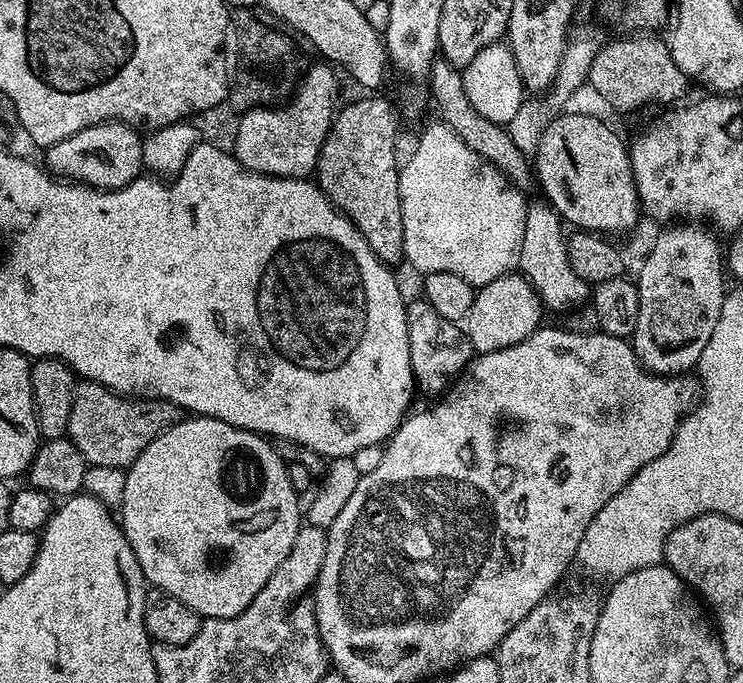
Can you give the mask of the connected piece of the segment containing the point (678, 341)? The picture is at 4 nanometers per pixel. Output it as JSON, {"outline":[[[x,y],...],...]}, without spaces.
{"outline":[[[676,222],[661,228],[664,229],[657,234],[656,241],[640,268],[640,280],[636,284],[638,326],[634,326],[630,343],[640,363],[648,371],[655,372],[658,376],[678,376],[695,369],[698,358],[702,358],[702,350],[706,350],[706,342],[710,342],[714,334],[714,326],[722,314],[722,302],[726,295],[726,264],[722,259],[722,244],[711,236],[713,233],[703,223]]]}

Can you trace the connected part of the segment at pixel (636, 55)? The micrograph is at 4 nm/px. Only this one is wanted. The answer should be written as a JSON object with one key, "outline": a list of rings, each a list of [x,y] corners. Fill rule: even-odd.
{"outline":[[[628,34],[621,40],[604,42],[590,66],[587,87],[620,112],[632,112],[646,104],[672,104],[683,101],[690,81],[678,68],[667,43],[656,34]]]}

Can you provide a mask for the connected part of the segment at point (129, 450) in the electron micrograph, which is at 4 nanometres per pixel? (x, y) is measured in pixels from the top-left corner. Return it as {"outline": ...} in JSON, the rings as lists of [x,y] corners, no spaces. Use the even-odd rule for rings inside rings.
{"outline":[[[81,379],[72,390],[67,439],[82,450],[89,466],[114,466],[128,469],[171,424],[178,419],[175,404],[165,400],[142,400],[119,396],[93,380]]]}

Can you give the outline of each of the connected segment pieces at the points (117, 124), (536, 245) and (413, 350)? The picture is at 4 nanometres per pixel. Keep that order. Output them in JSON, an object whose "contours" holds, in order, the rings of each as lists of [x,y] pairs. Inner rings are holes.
{"contours":[[[[107,120],[105,124],[95,124],[86,130],[78,130],[62,142],[47,145],[46,167],[57,177],[87,184],[89,188],[101,190],[125,188],[141,175],[145,167],[143,144],[141,133],[133,125],[123,124],[120,120]]],[[[543,198],[531,201],[526,210],[526,230],[520,234],[518,247],[520,247],[520,268],[519,271],[528,281],[532,283],[532,288],[540,295],[541,305],[552,312],[571,313],[579,309],[581,305],[589,299],[590,286],[578,274],[574,274],[574,266],[570,266],[568,261],[568,236],[564,232],[565,225],[562,223],[560,215],[555,208]]],[[[422,298],[409,299],[406,304],[406,334],[410,338],[410,366],[415,387],[420,388],[431,398],[439,397],[448,391],[450,385],[467,368],[468,363],[474,359],[472,343],[468,341],[468,333],[457,321],[442,318],[442,314],[434,311],[434,306]]]]}

